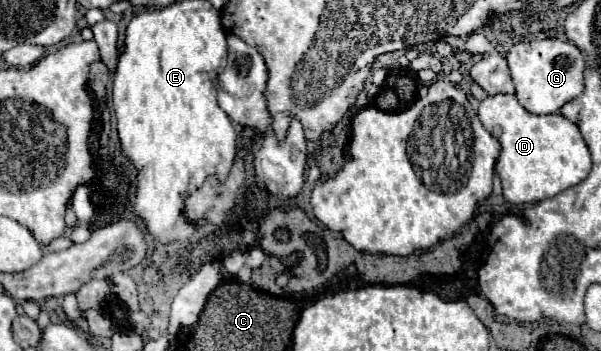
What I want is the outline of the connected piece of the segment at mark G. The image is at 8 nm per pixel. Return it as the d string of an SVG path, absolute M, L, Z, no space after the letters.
M536 39L536 41L520 41L514 43L506 61L512 73L512 81L516 85L516 97L524 109L530 113L556 113L560 107L574 97L584 93L584 57L582 51L570 43L560 39Z

